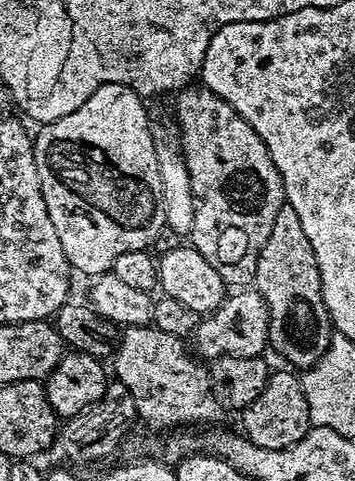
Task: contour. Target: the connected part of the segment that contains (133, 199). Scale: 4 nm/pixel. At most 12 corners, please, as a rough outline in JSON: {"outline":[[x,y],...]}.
{"outline":[[99,87],[33,138],[74,271],[164,228],[146,103]]}

